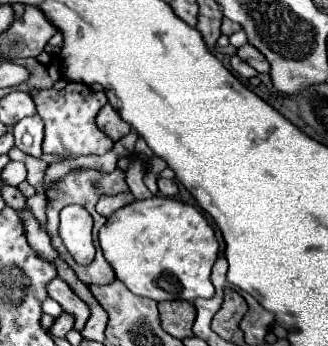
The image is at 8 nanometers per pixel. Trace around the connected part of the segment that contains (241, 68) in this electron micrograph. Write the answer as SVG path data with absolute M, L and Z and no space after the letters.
M231 56L231 68L233 68L239 76L243 76L243 78L253 78L253 76L257 76L257 72L255 72L249 64L245 64L239 56Z

